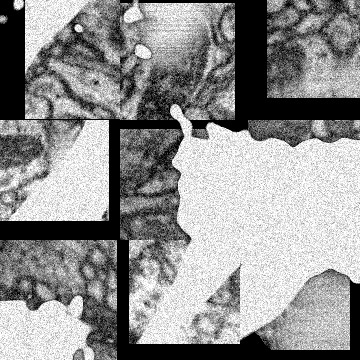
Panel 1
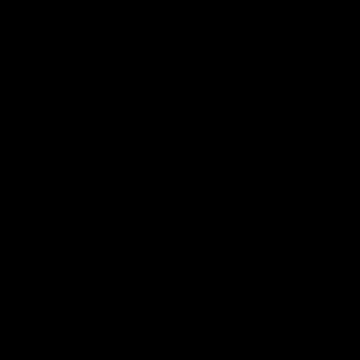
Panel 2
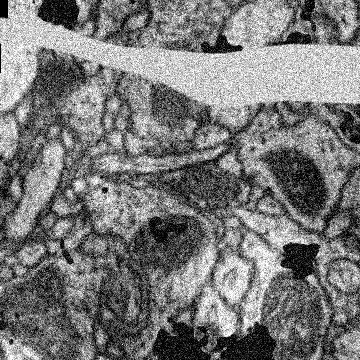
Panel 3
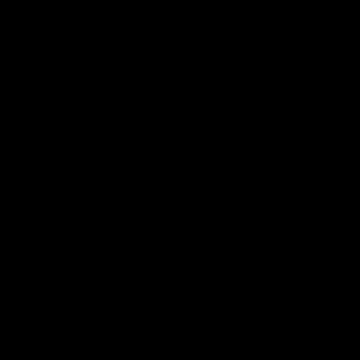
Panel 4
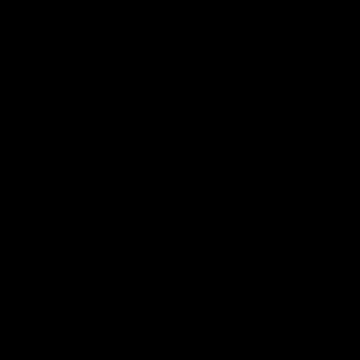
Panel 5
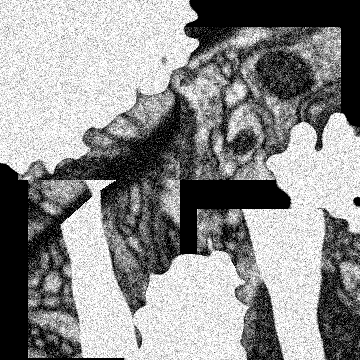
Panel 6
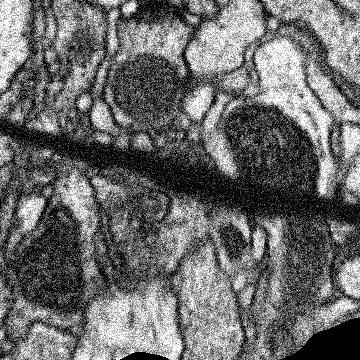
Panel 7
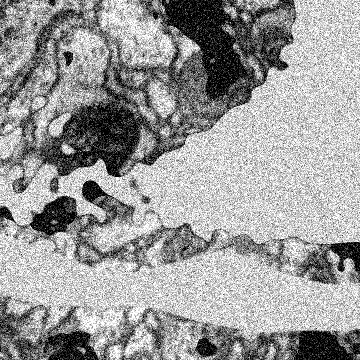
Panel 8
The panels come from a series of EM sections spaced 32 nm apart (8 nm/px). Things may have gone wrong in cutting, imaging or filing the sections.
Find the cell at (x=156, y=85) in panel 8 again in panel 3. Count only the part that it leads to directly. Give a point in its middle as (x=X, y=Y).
(x=208, y=136)

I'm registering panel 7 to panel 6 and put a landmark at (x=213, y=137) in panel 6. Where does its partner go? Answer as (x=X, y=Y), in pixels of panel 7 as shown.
(x=263, y=239)

